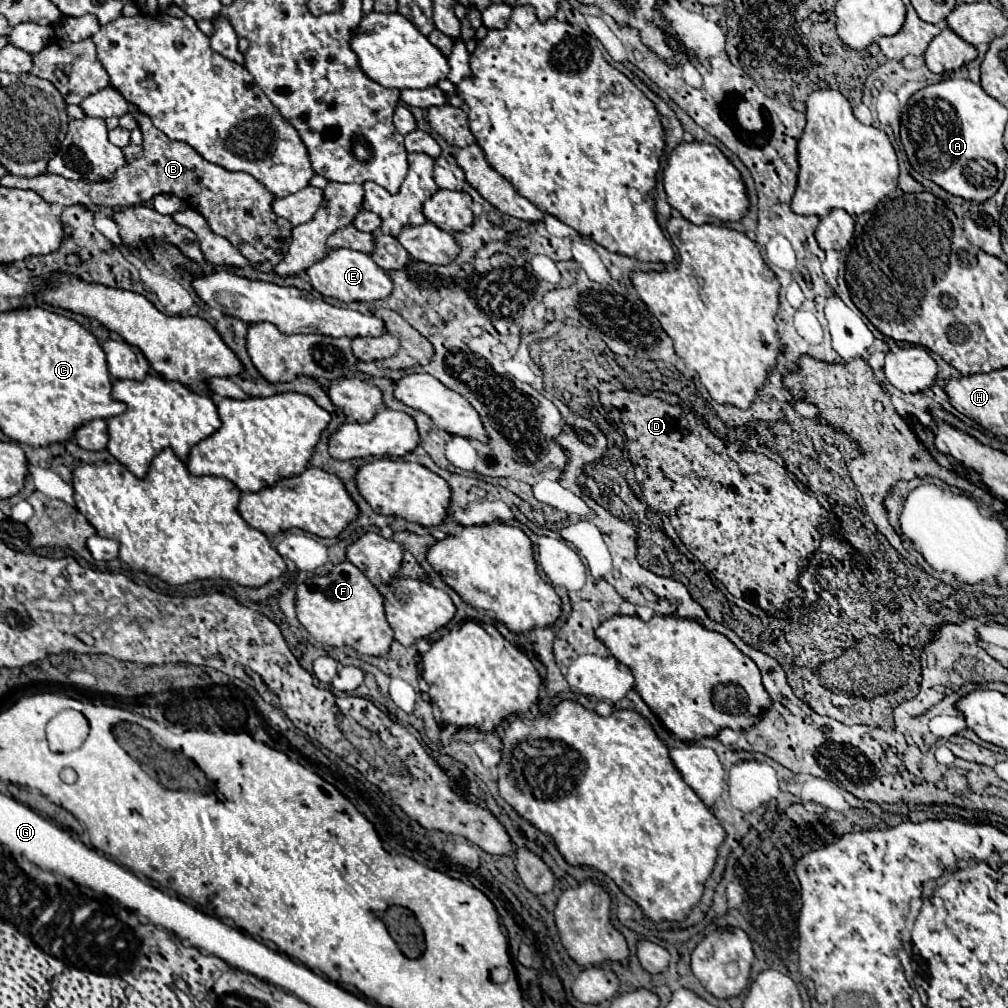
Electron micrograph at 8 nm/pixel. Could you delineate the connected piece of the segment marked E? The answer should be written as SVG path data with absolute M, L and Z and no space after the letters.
M339 248L339 250L329 250L327 258L319 260L317 264L313 264L307 272L311 286L329 298L341 300L345 304L361 300L361 302L373 302L373 300L383 300L393 292L393 284L391 278L387 276L387 272L383 268L379 268L371 256L363 254L363 252L355 252L349 248Z

